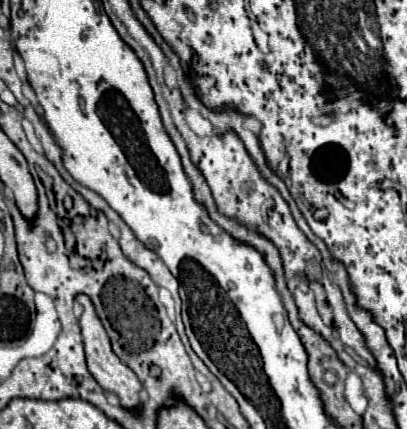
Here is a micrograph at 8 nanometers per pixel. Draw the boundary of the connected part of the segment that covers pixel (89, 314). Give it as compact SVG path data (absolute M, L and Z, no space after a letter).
M76 295L76 301L84 307L84 313L80 317L80 327L82 327L82 337L84 337L84 351L86 351L86 363L88 363L88 369L92 373L92 377L100 383L100 387L104 391L112 391L120 397L120 403L122 407L126 409L132 409L140 403L138 399L138 391L142 389L142 383L138 381L138 377L134 375L134 371L130 367L126 367L118 355L114 355L112 347L110 347L110 337L106 335L106 329L102 325L102 321L98 319L96 311L94 311L94 305L90 303L90 297L88 295Z

